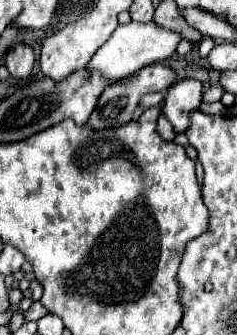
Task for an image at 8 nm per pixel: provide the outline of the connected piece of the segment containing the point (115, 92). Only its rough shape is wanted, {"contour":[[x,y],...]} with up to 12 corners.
{"contour":[[163,63],[105,89],[89,125],[131,121],[145,93],[167,91],[177,73]]}

